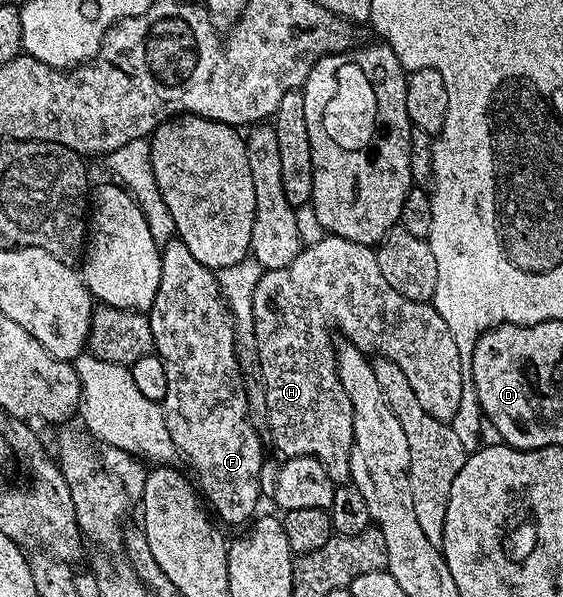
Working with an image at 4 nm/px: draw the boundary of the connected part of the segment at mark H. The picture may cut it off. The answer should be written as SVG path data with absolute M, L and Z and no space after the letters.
M327 234L319 242L304 245L301 253L287 266L262 271L253 295L253 337L257 343L255 364L261 367L262 382L260 381L260 383L263 385L265 394L263 415L269 419L269 436L273 439L274 446L282 452L282 457L314 456L324 464L326 470L334 477L348 477L349 451L353 445L353 407L337 377L335 348L331 340L329 344L329 323L341 324L340 335L344 339L351 341L362 352L385 356L391 362L395 362L395 366L399 366L399 370L403 370L403 374L407 374L407 382L411 382L411 390L415 390L415 398L419 398L419 406L423 406L423 410L427 410L427 414L431 414L431 418L446 422L452 421L455 410L459 410L461 391L467 387L467 376L463 371L463 357L459 354L459 348L455 346L455 338L451 338L451 330L447 330L447 322L443 322L443 318L439 318L439 314L433 308L432 303L403 298L403 294L399 294L399 290L391 290L391 285L387 283L387 278L383 278L383 274L379 274L377 257L370 245L351 242L347 238L339 238L338 236Z

